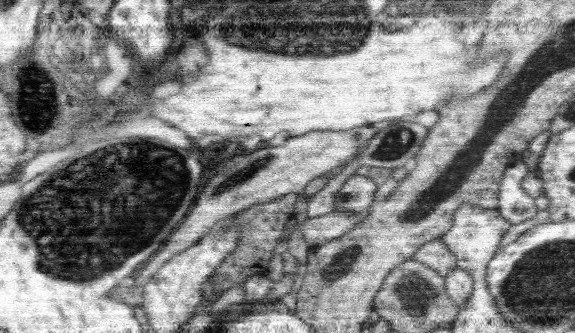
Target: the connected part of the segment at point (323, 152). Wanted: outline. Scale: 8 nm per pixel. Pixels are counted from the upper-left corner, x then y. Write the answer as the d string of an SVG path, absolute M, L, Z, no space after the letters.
M315 130L309 133L289 137L284 145L271 147L263 145L259 149L236 162L237 165L225 169L221 175L213 177L198 195L193 209L188 211L180 221L177 229L173 230L165 247L157 250L143 269L139 269L133 279L137 287L144 286L149 278L171 257L191 247L198 239L207 235L221 221L237 214L255 204L270 202L274 199L285 199L288 194L303 192L303 189L316 177L325 176L330 172L336 173L339 165L347 166L353 158L362 151L365 143L357 140L354 130Z

